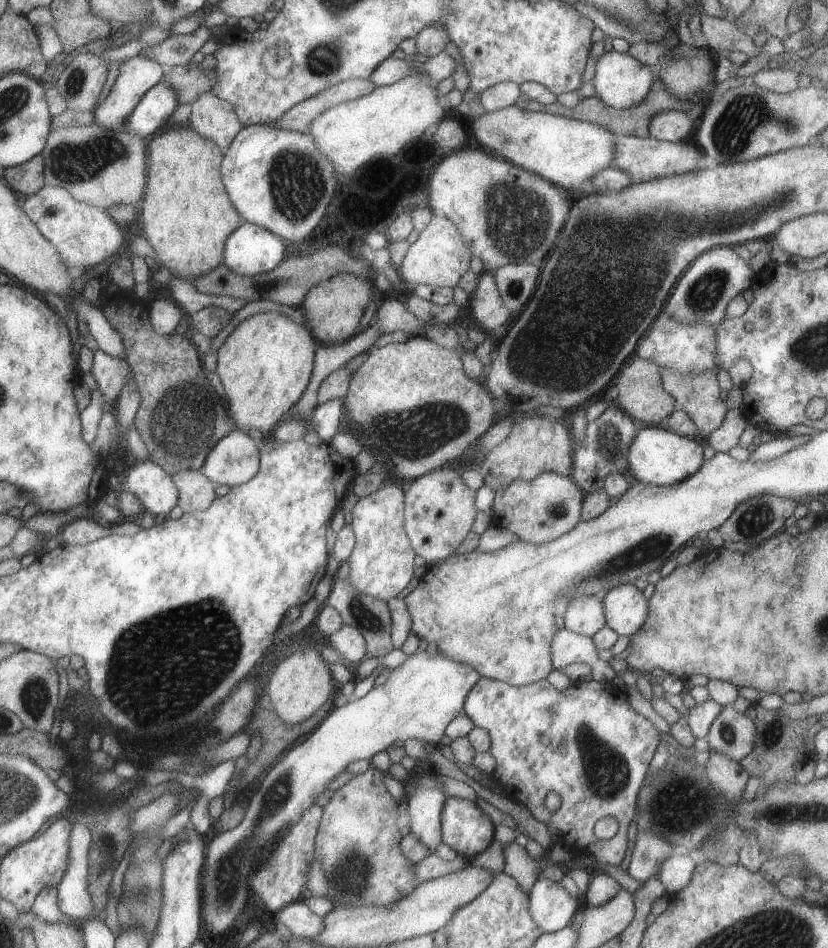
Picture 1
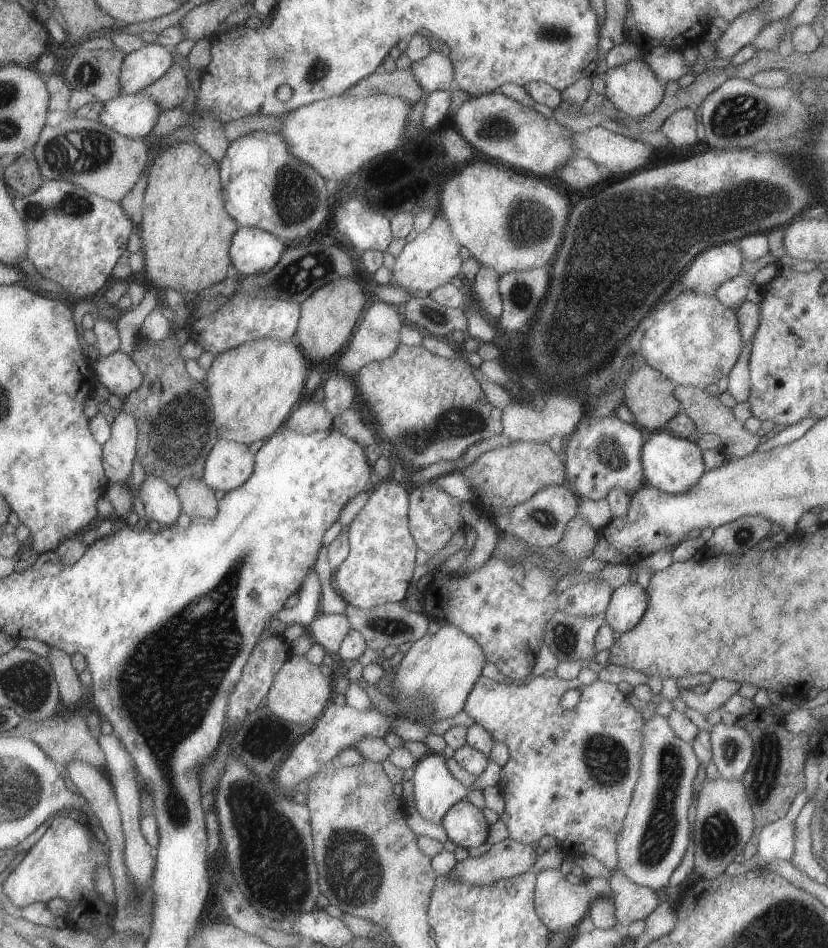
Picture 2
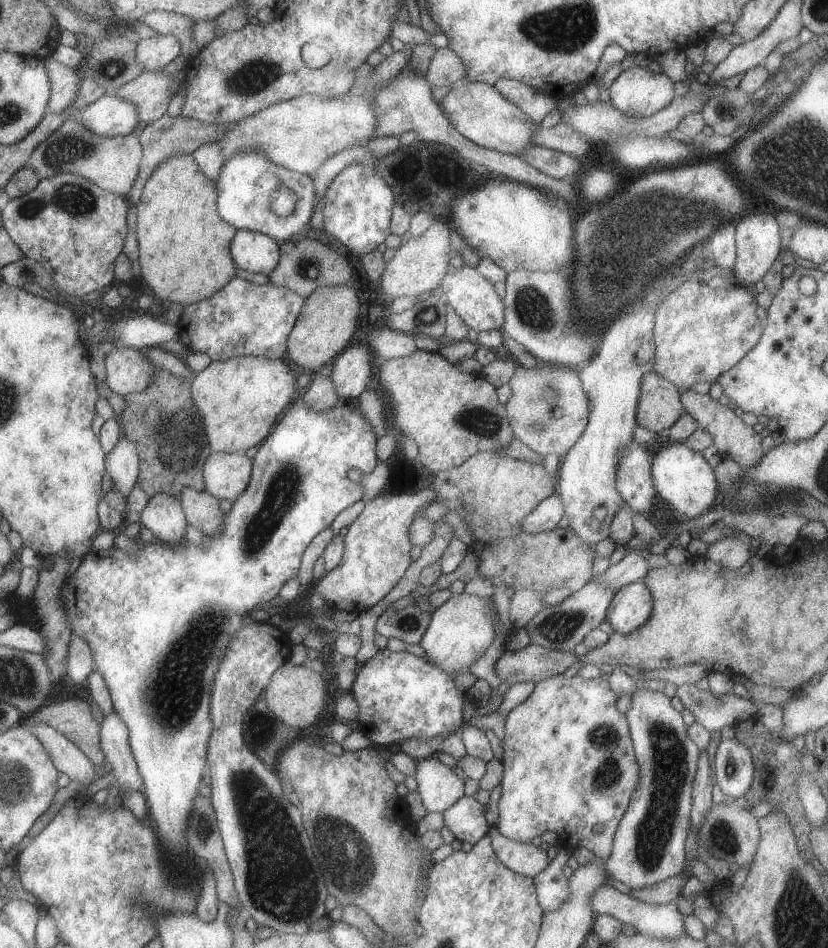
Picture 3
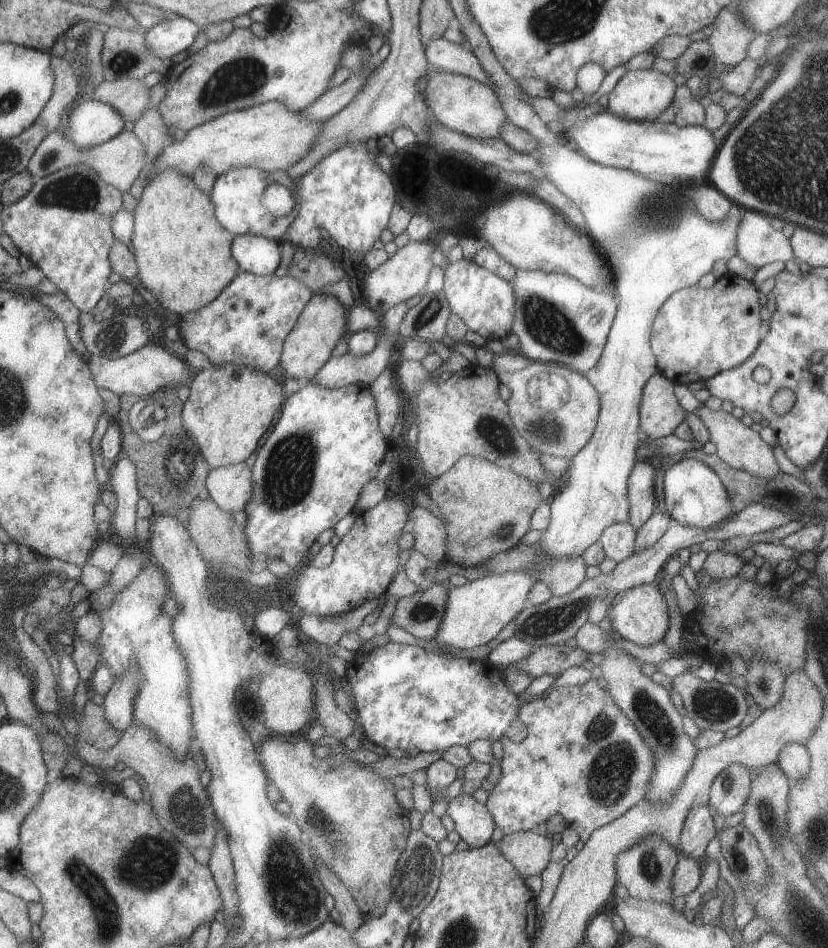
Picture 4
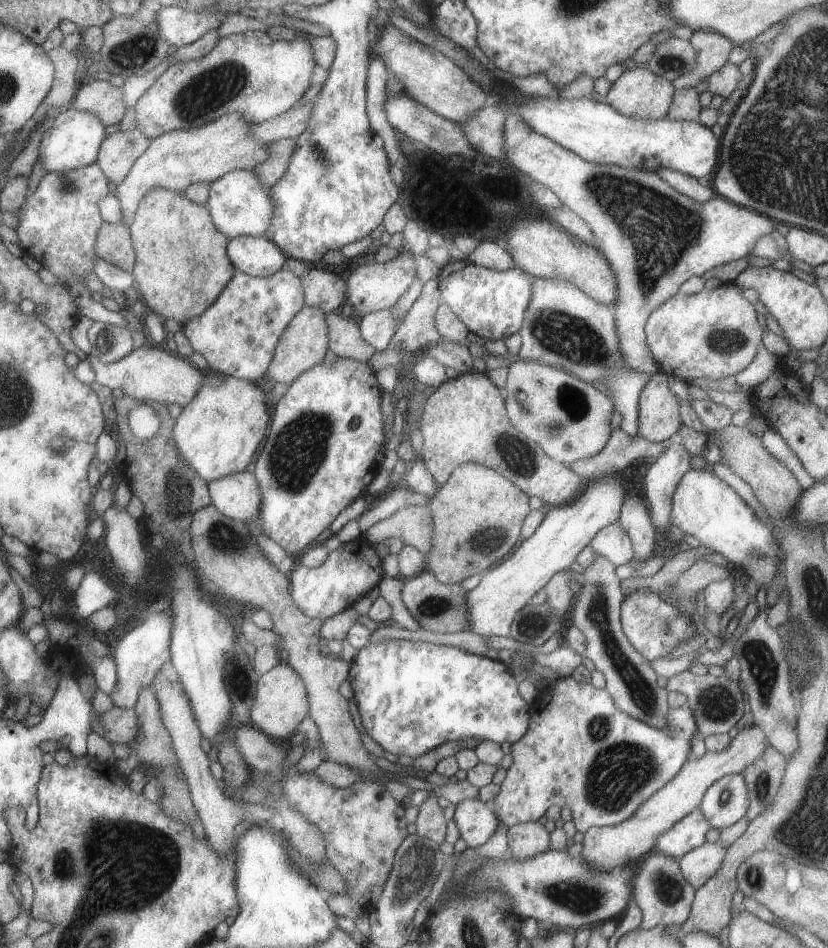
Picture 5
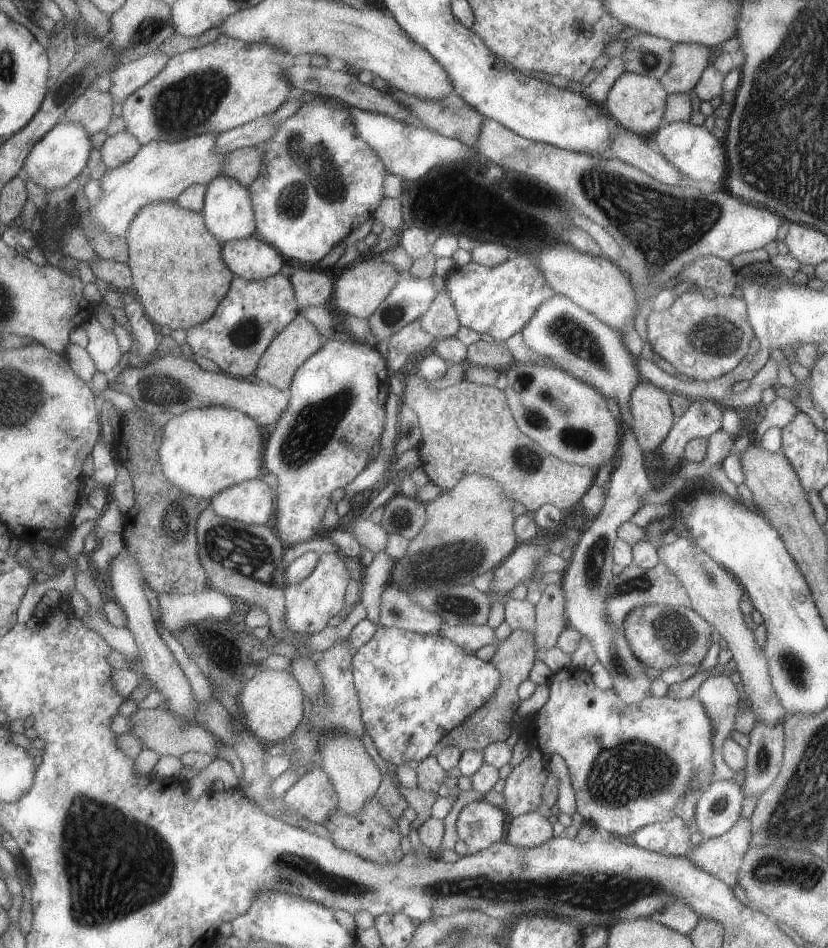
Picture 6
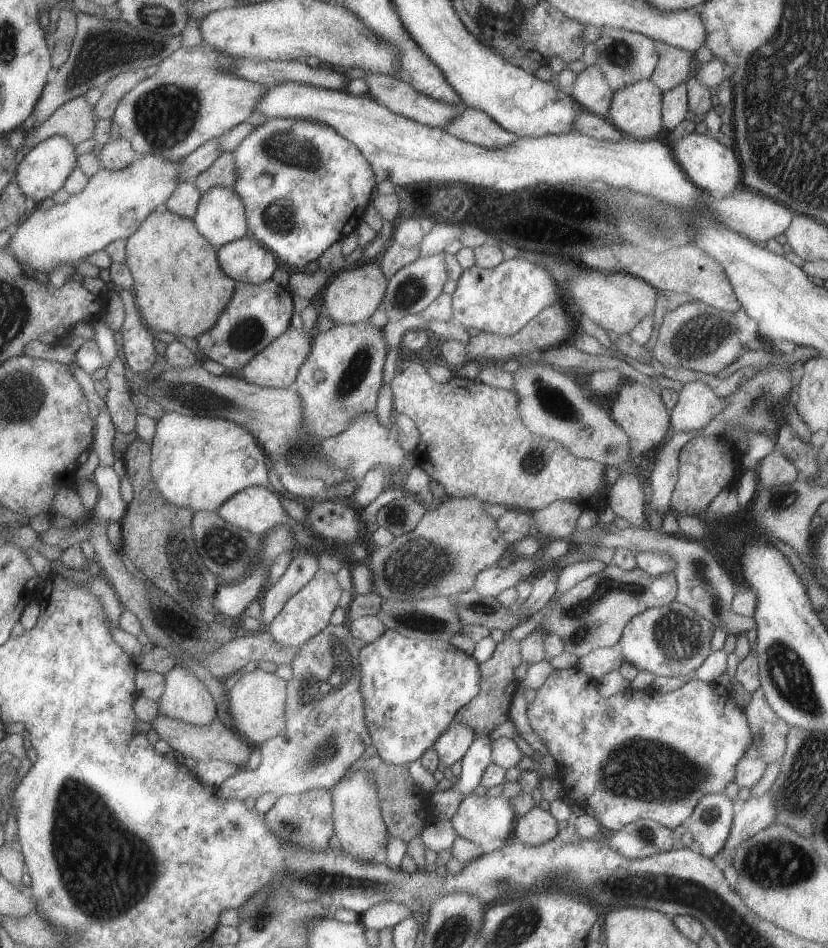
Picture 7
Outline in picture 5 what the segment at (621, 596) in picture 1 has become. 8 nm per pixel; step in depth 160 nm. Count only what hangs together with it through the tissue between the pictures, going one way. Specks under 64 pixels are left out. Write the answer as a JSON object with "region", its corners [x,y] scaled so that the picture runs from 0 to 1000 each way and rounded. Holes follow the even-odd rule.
{"region":[[[773,621],[755,629],[750,637],[749,658],[757,676],[767,684],[767,687],[777,692],[785,700],[787,697],[804,691],[825,675],[829,675],[839,665],[837,654],[835,657],[818,641],[801,635],[793,627],[783,621]]]}

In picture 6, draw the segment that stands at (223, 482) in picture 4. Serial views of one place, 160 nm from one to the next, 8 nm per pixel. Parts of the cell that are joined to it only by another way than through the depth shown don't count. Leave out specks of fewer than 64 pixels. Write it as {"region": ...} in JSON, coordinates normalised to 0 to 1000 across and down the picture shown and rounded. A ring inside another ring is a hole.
{"region":[[[315,504],[271,515],[254,525],[262,544],[297,554],[320,554],[330,546],[331,517]]]}

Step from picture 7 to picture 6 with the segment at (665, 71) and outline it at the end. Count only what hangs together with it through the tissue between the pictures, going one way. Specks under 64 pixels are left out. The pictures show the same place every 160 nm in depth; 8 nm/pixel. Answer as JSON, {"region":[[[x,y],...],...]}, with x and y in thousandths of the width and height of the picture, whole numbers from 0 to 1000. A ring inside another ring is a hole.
{"region":[[[839,45],[812,46],[812,64],[807,75],[795,84],[808,98],[832,98],[847,77],[859,68],[862,52]]]}

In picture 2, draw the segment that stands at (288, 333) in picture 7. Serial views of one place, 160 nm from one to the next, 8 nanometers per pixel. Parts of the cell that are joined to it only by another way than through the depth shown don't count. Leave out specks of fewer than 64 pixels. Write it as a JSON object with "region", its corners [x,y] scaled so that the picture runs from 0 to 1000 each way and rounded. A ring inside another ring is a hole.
{"region":[[[407,294],[383,304],[362,320],[362,335],[354,359],[374,384],[386,384],[418,365],[441,319],[442,312],[426,295]]]}

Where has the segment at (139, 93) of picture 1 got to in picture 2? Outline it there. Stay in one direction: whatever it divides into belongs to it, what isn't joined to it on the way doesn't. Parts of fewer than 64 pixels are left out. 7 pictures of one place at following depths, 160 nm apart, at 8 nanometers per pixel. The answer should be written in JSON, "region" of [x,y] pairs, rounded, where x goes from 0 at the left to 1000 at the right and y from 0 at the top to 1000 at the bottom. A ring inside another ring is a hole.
{"region":[[[173,46],[168,53],[153,57],[149,61],[146,76],[144,78],[144,91],[146,91],[145,99],[167,99],[170,93],[180,91],[182,86],[187,86],[202,76],[209,68],[209,59],[207,54],[192,46]]]}

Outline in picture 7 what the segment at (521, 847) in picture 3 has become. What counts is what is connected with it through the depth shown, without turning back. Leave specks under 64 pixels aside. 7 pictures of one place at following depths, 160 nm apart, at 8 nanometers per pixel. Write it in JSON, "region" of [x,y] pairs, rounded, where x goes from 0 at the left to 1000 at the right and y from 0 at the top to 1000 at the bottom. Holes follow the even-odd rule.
{"region":[[[644,851],[632,861],[624,862],[618,873],[620,882],[635,891],[652,891],[668,885],[673,880],[673,869],[663,855]]]}

